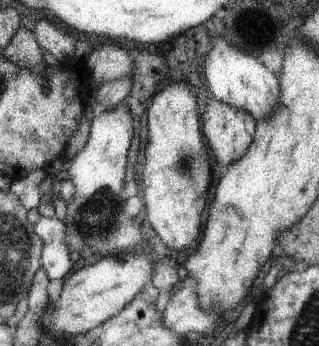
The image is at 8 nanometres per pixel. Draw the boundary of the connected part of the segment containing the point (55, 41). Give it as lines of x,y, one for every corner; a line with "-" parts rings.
40,19
35,22
31,31
40,50
48,52
57,61
63,61
65,58
70,58
76,54
73,34
67,34
66,30
61,31
57,24

